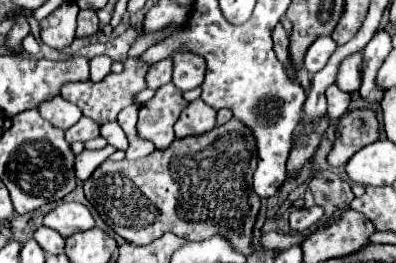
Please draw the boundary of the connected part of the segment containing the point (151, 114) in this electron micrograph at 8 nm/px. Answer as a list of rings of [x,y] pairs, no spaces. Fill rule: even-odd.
[[[167,83],[161,87],[153,99],[141,105],[139,109],[139,135],[153,141],[157,149],[165,149],[175,139],[173,125],[179,119],[183,107],[187,107],[187,101],[181,97],[181,91]]]

